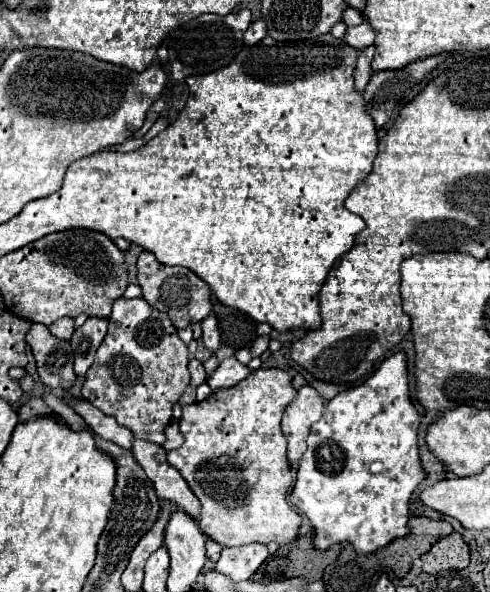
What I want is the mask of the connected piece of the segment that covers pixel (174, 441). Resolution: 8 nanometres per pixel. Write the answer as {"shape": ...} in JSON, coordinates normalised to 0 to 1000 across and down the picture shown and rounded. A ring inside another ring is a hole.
{"shape":[[[355,708],[343,721],[339,721],[339,745],[331,748],[331,755],[339,758],[339,762],[347,762],[347,758],[363,758],[367,752],[371,752],[371,735],[367,735],[367,728],[363,728],[363,711]]]}

